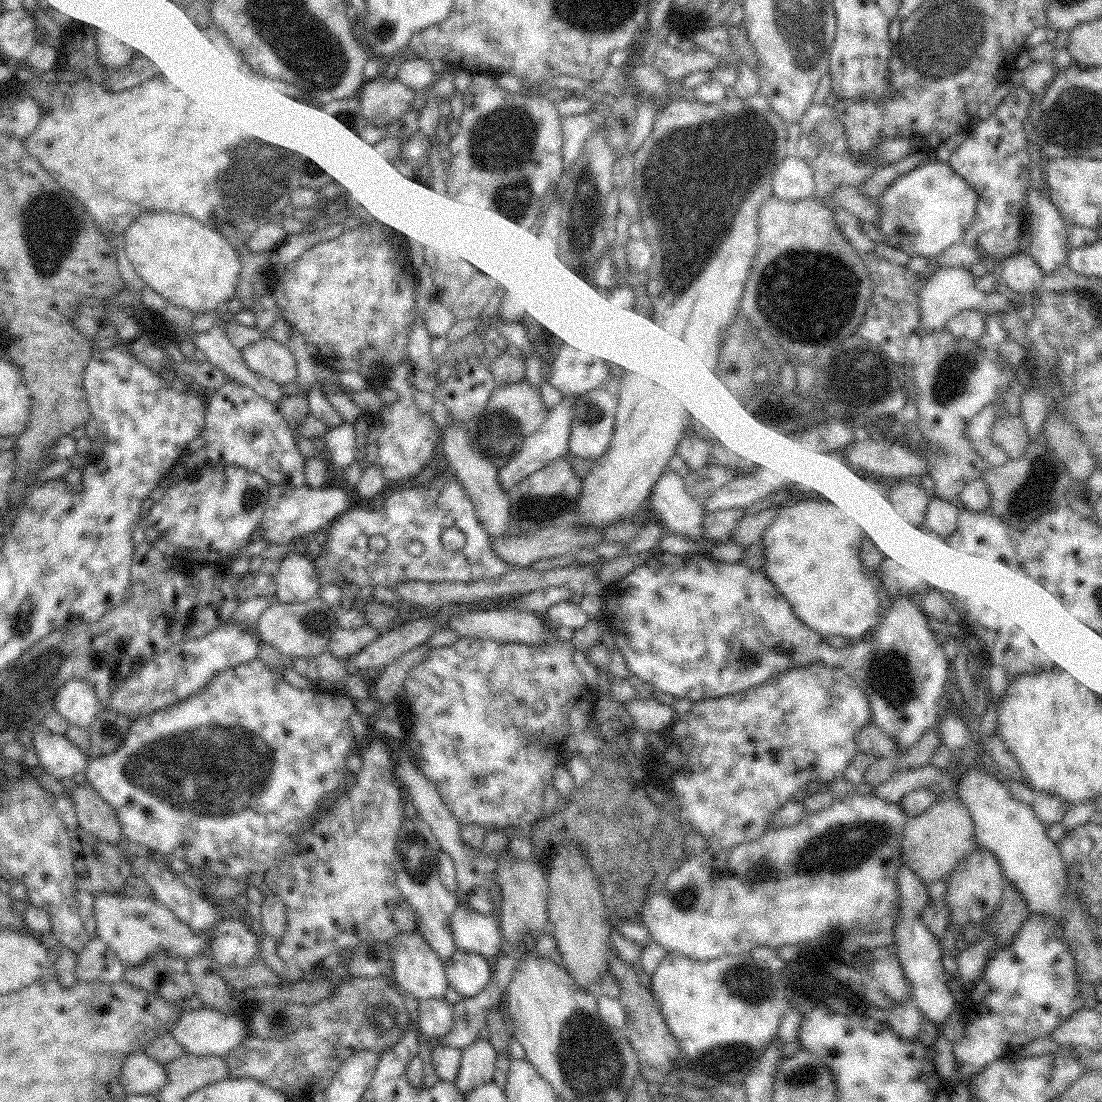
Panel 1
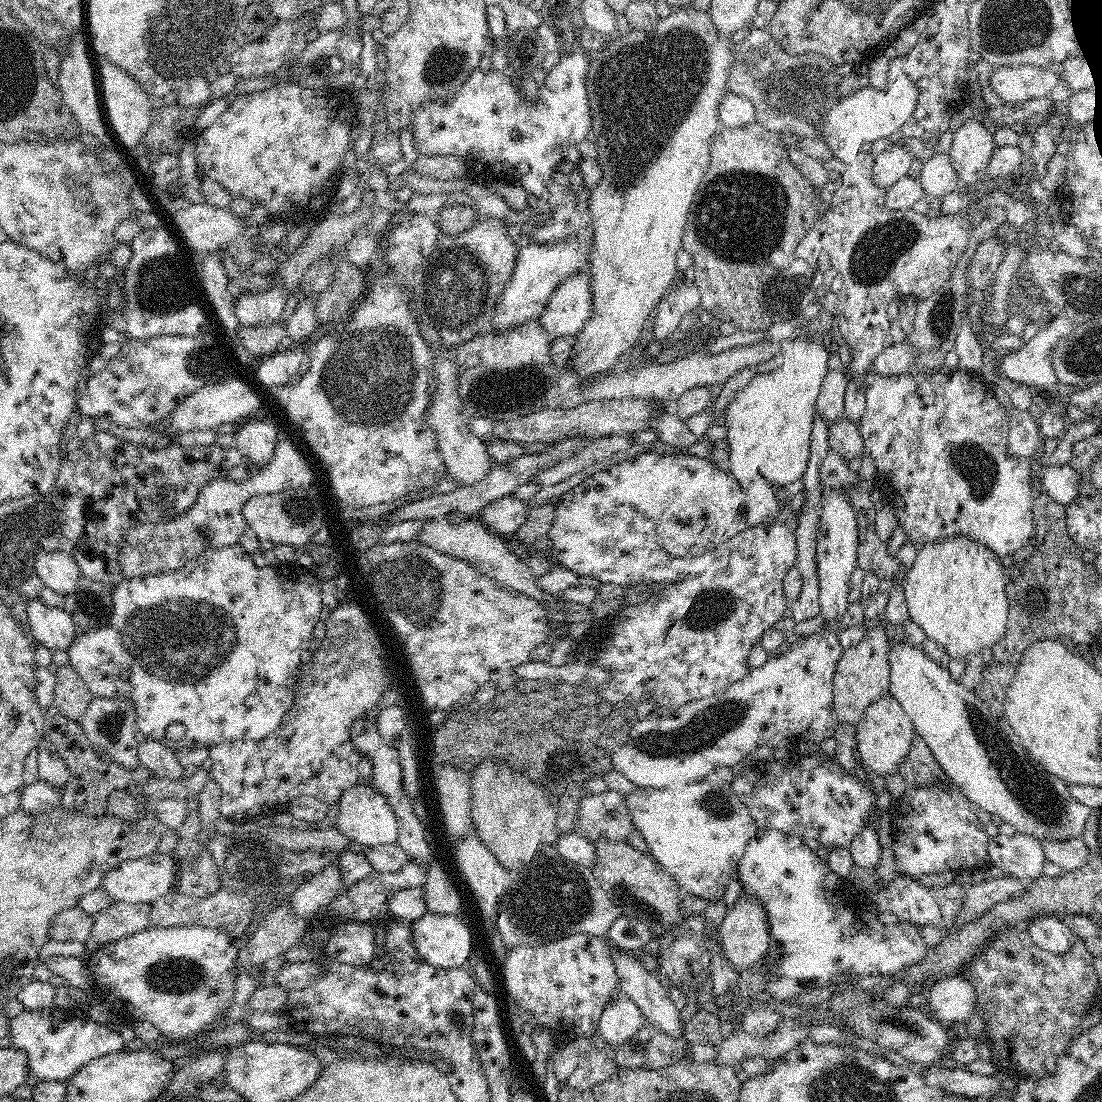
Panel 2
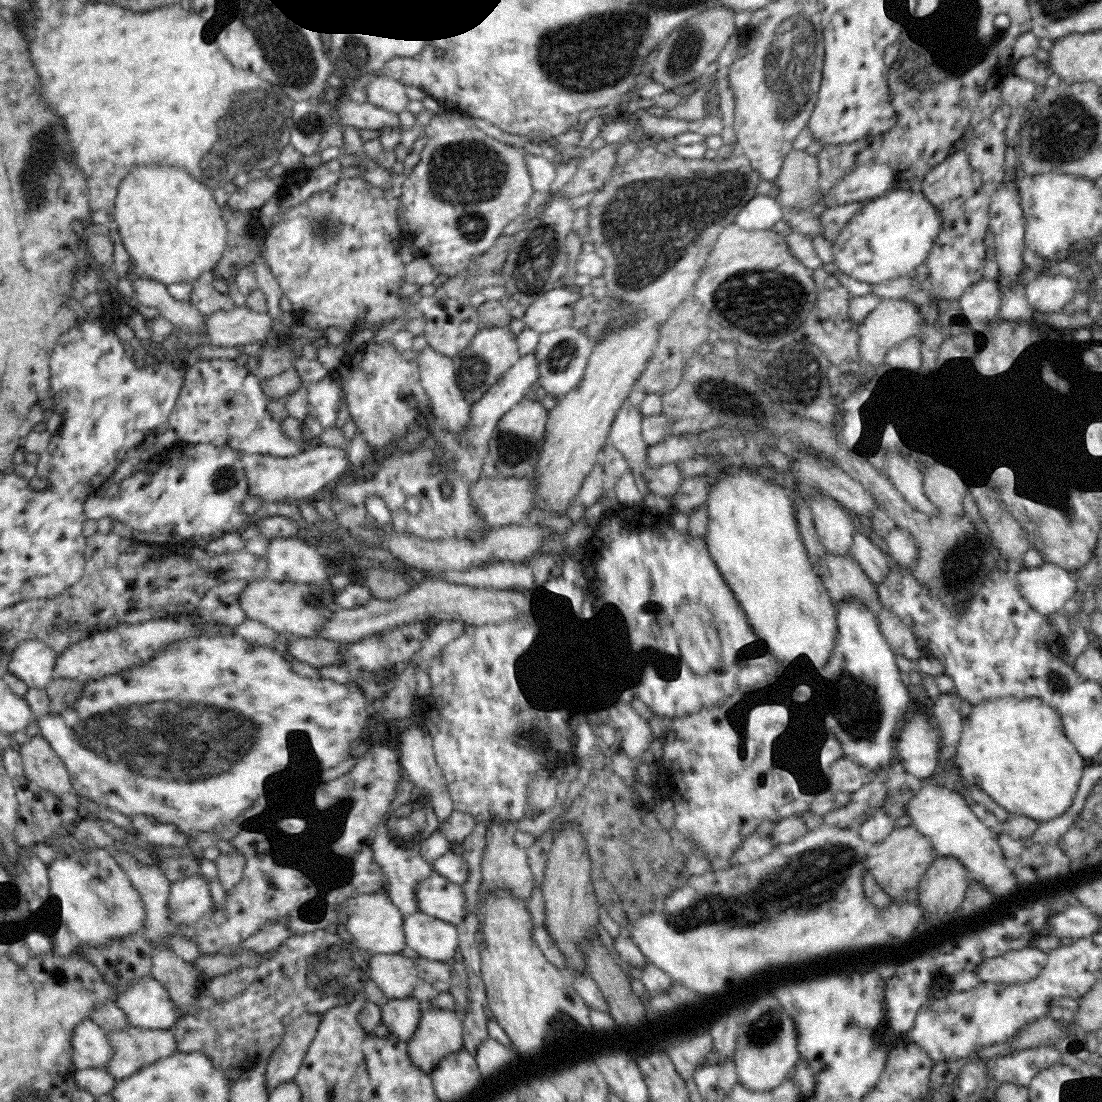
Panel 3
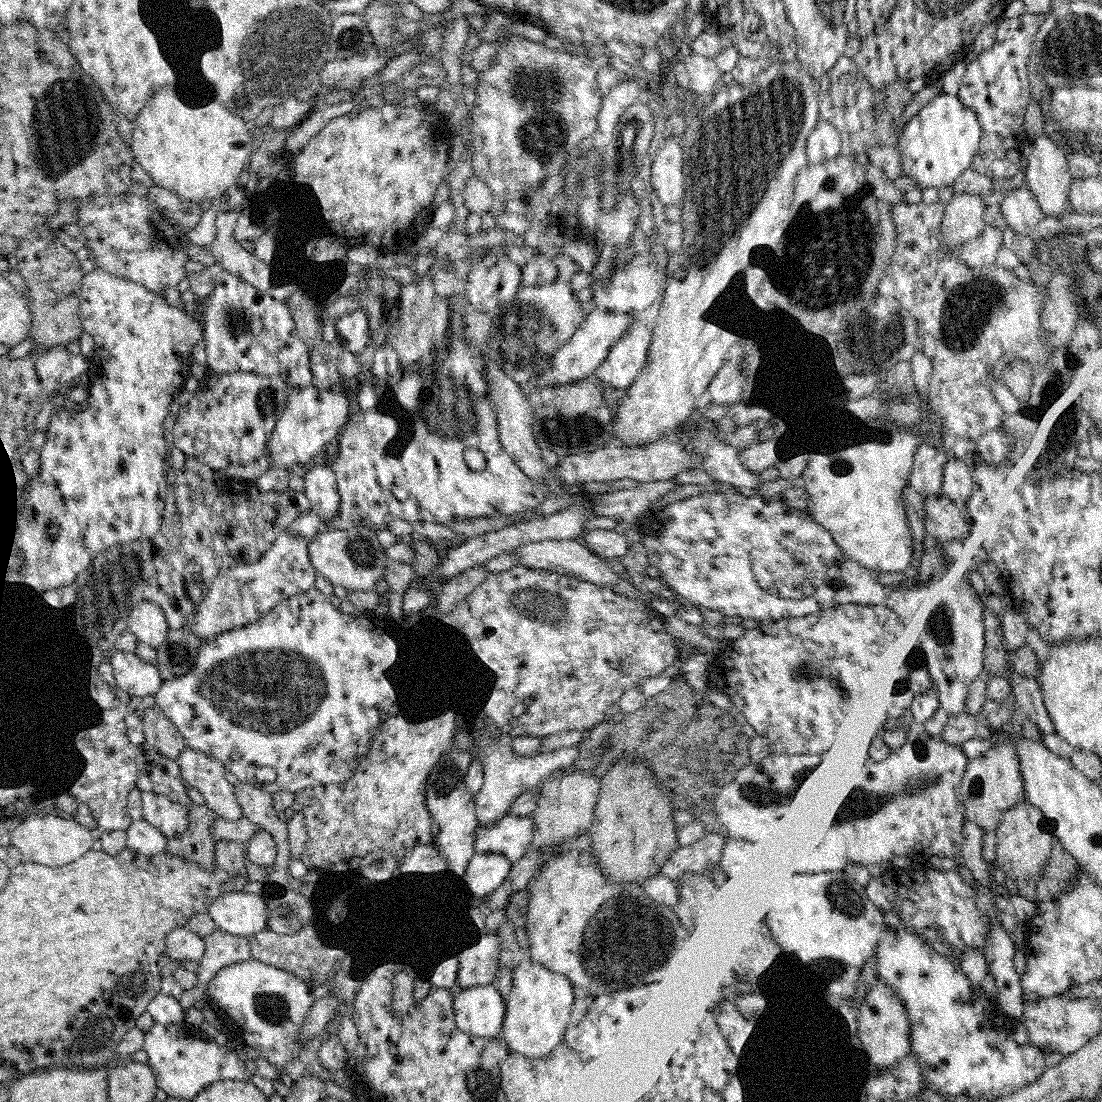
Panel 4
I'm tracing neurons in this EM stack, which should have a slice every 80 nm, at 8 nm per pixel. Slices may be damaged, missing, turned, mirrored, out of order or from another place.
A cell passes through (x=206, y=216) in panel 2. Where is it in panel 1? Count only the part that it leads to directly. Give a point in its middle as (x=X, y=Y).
(x=277, y=362)

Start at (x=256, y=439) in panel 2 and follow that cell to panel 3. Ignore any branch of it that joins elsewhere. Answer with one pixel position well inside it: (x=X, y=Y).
(x=292, y=562)

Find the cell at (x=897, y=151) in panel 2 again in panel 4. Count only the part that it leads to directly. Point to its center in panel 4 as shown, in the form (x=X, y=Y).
(x=964, y=218)

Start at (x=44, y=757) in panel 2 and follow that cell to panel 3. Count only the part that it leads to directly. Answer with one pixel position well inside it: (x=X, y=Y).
(x=95, y=898)

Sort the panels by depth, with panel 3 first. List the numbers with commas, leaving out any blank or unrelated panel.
3, 1, 4, 2

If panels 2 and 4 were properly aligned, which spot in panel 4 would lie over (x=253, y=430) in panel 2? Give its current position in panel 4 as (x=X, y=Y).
(x=313, y=470)

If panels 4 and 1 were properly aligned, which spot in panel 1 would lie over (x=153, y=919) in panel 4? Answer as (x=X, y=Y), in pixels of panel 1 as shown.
(x=113, y=1050)

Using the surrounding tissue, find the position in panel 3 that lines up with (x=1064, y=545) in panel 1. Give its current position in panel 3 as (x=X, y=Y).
(x=1003, y=616)

